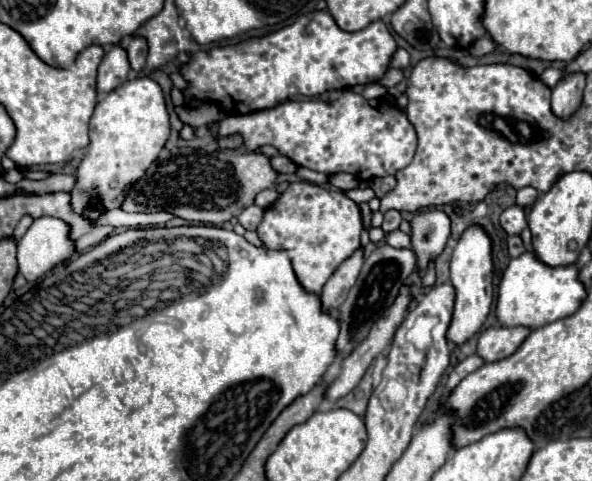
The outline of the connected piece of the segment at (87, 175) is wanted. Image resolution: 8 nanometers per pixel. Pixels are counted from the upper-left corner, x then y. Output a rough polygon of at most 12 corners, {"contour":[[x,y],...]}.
{"contour":[[130,79],[100,97],[70,193],[96,219],[170,135],[162,87]]}

